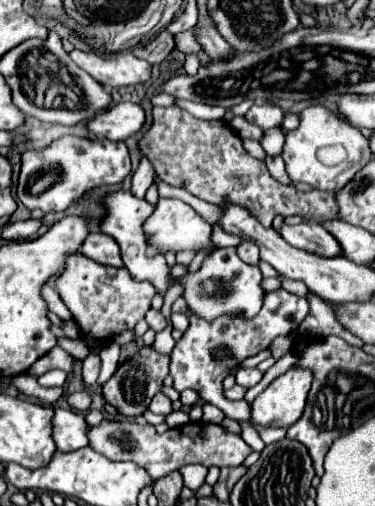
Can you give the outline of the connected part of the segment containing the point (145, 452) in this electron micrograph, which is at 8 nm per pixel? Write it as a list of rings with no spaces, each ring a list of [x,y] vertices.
[[[131,419],[121,421],[101,421],[99,427],[91,427],[91,447],[115,461],[133,461],[143,467],[155,481],[181,469],[189,463],[201,463],[205,467],[237,467],[251,453],[251,447],[241,439],[241,435],[225,431],[221,425],[195,421],[165,433],[157,433],[153,425],[137,425]]]

